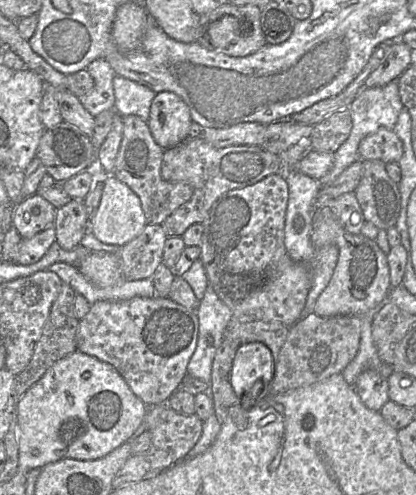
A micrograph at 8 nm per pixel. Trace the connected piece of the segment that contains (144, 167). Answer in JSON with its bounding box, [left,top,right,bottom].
[114,116,193,224]

